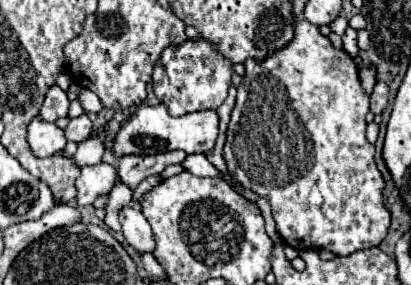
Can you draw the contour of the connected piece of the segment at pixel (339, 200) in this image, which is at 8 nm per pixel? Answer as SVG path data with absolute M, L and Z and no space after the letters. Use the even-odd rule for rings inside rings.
M297 21L295 25L295 37L293 41L277 51L275 55L267 57L265 61L255 61L255 59L247 59L245 61L245 77L241 81L241 87L237 89L237 103L235 109L231 113L231 121L229 121L229 129L227 129L227 143L225 143L225 163L229 167L229 173L233 179L237 179L243 187L259 193L261 197L265 197L271 203L271 211L273 211L273 219L277 223L277 231L283 237L283 241L299 251L303 249L329 249L335 255L351 255L359 249L369 249L369 247L377 247L389 229L391 217L389 211L383 205L383 177L375 165L375 147L365 139L365 115L369 113L369 97L365 95L361 81L359 81L359 71L355 61L345 53L345 51L337 51L331 41L327 37L323 37L319 33L319 29L315 25L311 25L309 21ZM267 69L273 77L259 77L257 71Z

